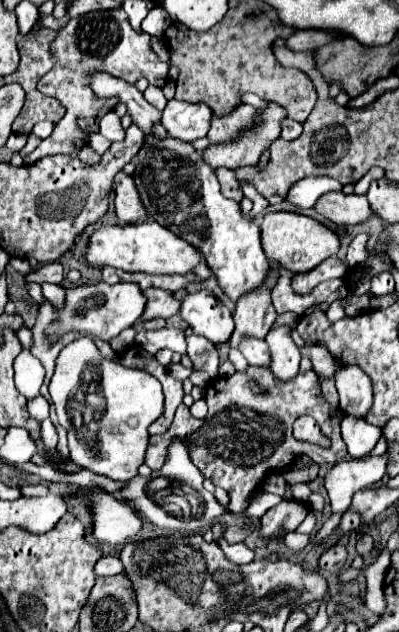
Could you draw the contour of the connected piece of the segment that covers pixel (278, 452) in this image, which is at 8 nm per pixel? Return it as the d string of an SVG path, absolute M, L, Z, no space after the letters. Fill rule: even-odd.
M248 366L242 372L236 370L230 378L214 378L206 386L204 400L208 404L208 414L202 420L192 418L192 414L184 404L178 406L170 428L160 436L150 436L144 464L148 464L152 470L158 470L164 462L166 456L164 452L170 438L180 436L182 440L186 440L192 458L196 460L196 466L206 466L204 475L212 478L214 486L220 486L230 494L228 512L242 512L248 506L250 494L262 484L266 472L288 468L294 462L294 458L300 454L310 456L318 464L326 462L334 464L346 456L346 444L340 438L340 418L338 420L334 418L332 408L324 400L314 370L298 372L298 376L290 382L280 382L280 380L276 382L276 378L270 374L268 368ZM250 382L260 384L264 392L256 394L250 388ZM304 414L322 420L322 434L330 438L330 448L296 440L292 436L294 420ZM200 440L204 442L198 444ZM198 446L212 446L212 452L200 458Z

